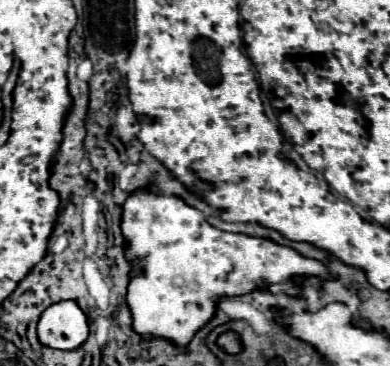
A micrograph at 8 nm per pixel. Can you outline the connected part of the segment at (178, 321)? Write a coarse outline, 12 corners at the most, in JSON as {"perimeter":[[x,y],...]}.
{"perimeter":[[147,190],[123,206],[133,328],[179,346],[215,296],[317,260]]}

